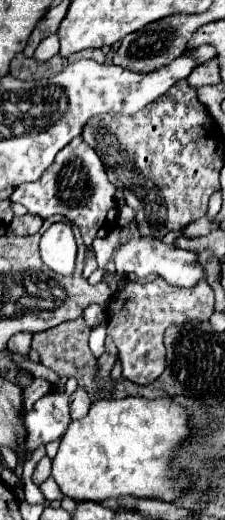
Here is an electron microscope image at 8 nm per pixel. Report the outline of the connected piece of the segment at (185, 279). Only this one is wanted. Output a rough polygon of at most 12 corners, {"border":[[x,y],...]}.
{"border":[[132,238],[114,254],[118,274],[158,274],[170,286],[206,280],[196,252]]}

